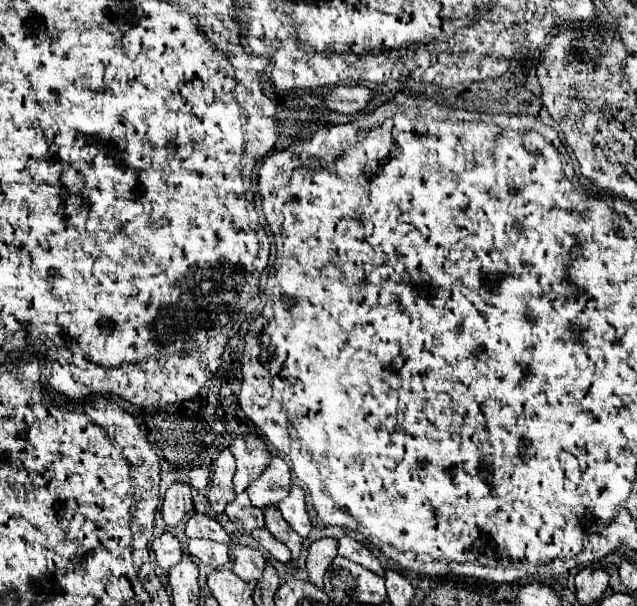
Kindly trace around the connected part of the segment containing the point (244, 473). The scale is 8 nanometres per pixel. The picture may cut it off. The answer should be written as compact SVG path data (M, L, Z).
M239 435L229 449L237 463L233 477L235 493L243 493L249 487L249 483L269 465L273 457L265 441L259 439L257 435Z

